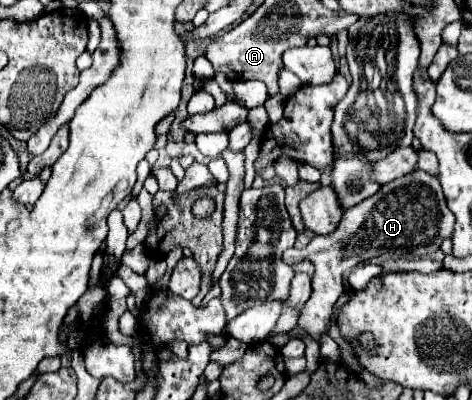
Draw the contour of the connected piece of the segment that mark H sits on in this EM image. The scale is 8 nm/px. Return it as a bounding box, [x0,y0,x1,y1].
[282,170,454,342]

